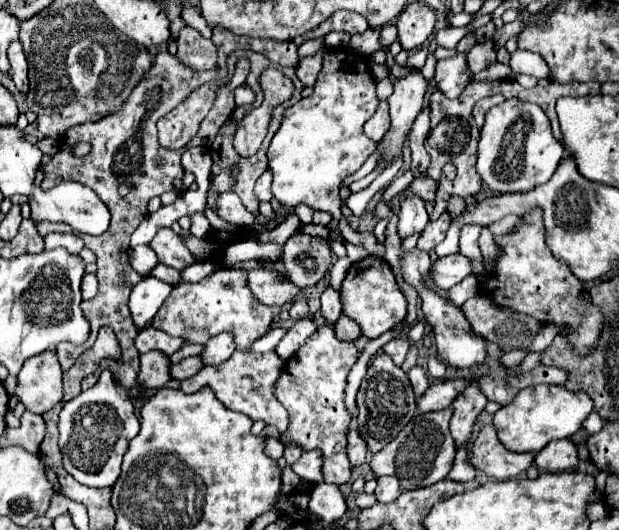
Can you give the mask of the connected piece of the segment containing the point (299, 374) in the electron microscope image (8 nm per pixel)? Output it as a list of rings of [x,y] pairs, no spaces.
[[[322,325],[318,333],[298,349],[298,355],[288,359],[286,369],[278,379],[278,389],[274,389],[278,401],[282,401],[290,413],[290,433],[282,435],[282,443],[298,443],[304,451],[322,449],[326,483],[342,485],[352,475],[352,467],[346,457],[346,427],[350,423],[350,415],[344,407],[344,387],[356,359],[358,351],[354,343],[340,341],[332,327]]]

